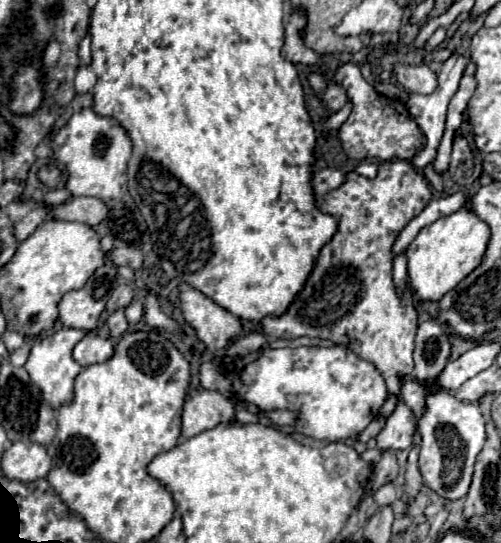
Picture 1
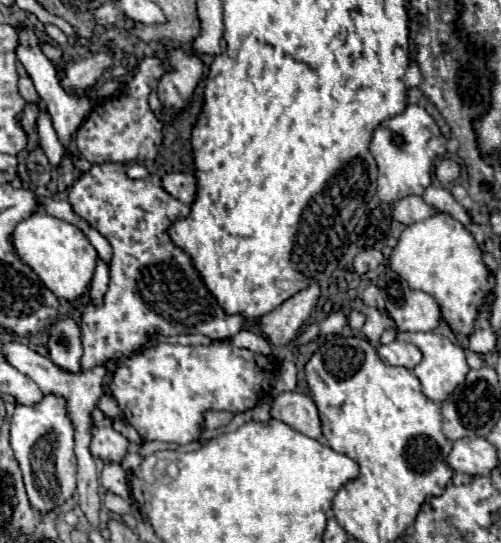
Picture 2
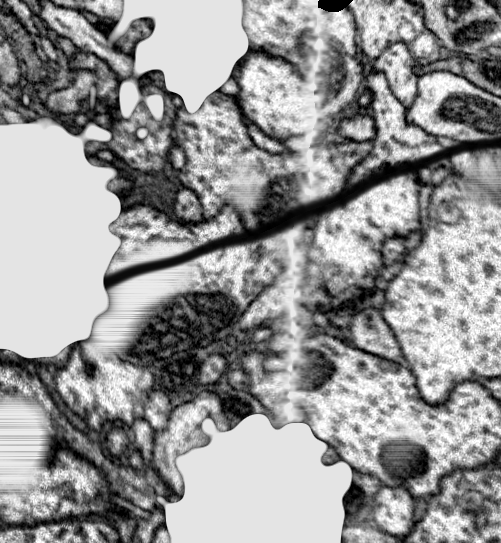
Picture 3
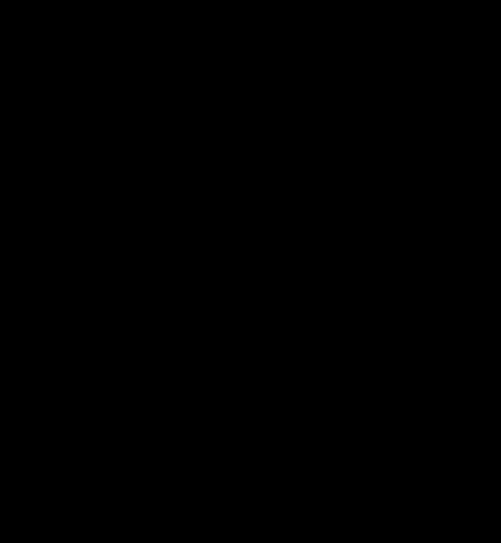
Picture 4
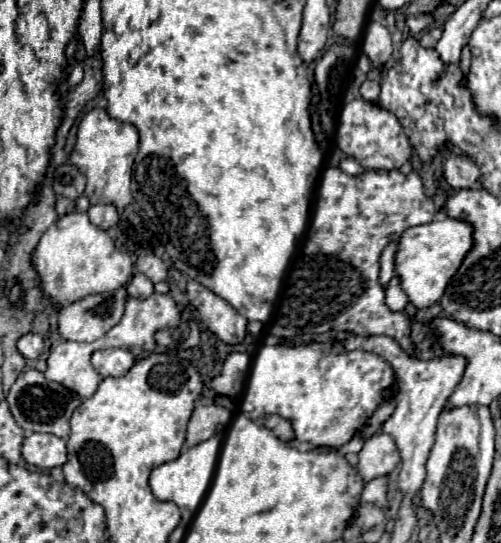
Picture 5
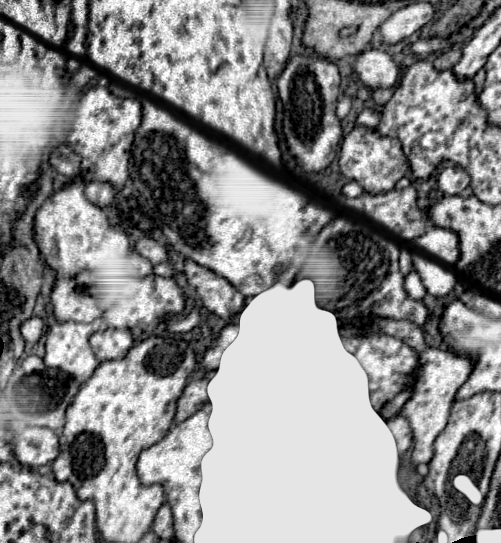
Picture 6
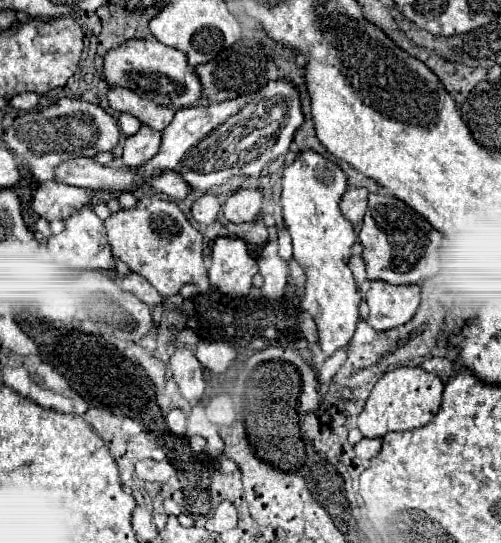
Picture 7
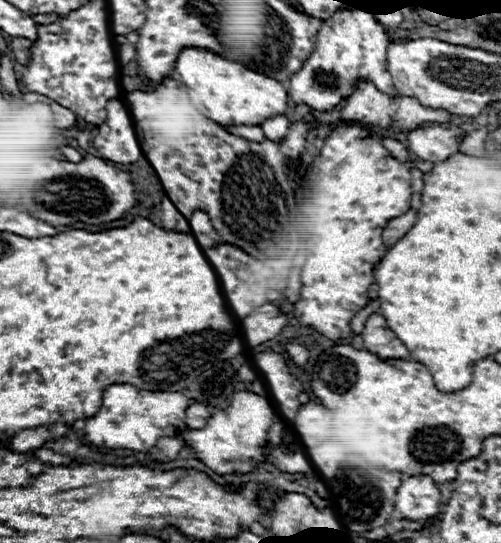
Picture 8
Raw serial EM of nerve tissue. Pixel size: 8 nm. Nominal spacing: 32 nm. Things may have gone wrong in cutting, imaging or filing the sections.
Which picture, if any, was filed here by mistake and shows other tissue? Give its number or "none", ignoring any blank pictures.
7

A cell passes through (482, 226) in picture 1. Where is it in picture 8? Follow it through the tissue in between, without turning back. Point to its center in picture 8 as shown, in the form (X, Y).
(224, 92)

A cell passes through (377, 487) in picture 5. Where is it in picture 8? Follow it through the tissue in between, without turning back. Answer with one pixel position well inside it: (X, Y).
(474, 145)

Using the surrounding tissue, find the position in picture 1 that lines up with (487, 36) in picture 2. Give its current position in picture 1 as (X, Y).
(10, 41)

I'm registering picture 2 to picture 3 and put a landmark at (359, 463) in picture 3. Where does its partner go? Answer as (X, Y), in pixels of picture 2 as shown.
(434, 418)

